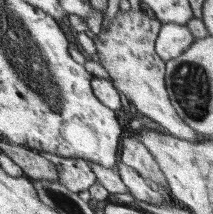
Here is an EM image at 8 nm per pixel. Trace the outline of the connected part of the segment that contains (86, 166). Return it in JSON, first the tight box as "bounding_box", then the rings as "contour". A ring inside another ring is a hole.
{"bounding_box":[39,151,98,193],"contour":[[[39,151],[42,156],[56,164],[56,170],[60,171],[60,184],[78,193],[90,190],[98,183],[98,176],[94,174],[91,161],[82,158],[64,158],[63,156]]]}

